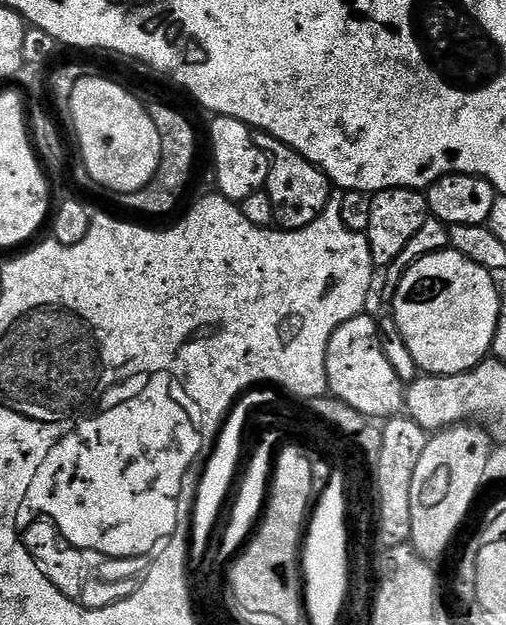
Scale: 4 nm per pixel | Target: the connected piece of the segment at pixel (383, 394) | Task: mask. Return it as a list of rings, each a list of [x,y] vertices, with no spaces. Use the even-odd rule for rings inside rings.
[[[370,314],[354,316],[349,322],[337,326],[329,338],[325,366],[330,395],[353,406],[353,410],[361,410],[361,414],[369,418],[394,418],[404,411],[405,384],[393,374],[393,366],[389,366],[381,350],[376,317]]]

